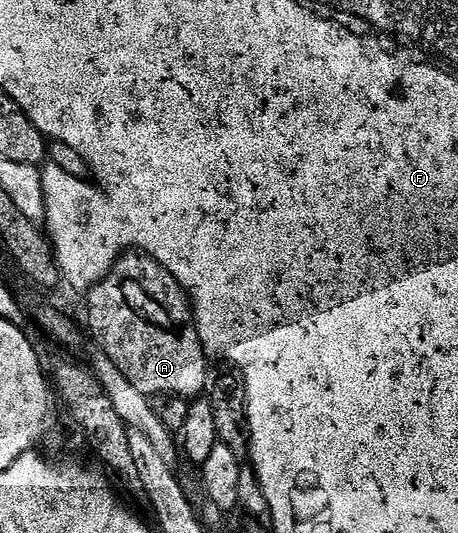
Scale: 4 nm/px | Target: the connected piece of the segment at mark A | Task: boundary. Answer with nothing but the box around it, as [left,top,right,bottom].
[85,253,209,401]

